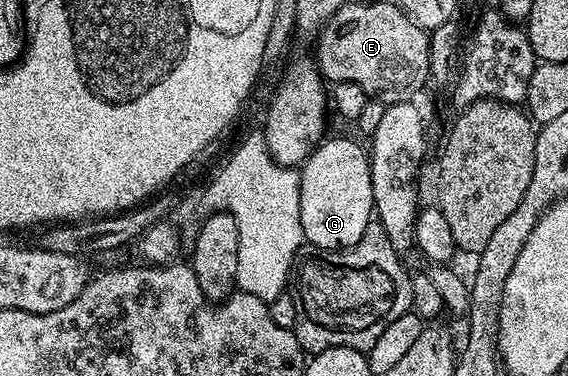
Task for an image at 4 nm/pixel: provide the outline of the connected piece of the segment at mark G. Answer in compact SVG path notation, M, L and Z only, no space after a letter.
M348 137L327 138L328 145L320 143L313 148L310 159L302 165L300 187L300 221L304 224L304 240L318 249L349 249L358 243L360 233L366 231L370 220L369 154L360 153Z

